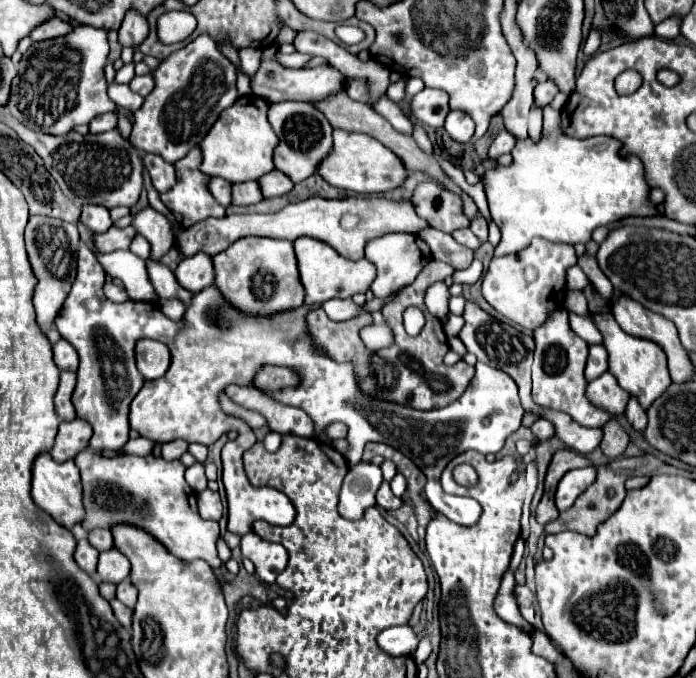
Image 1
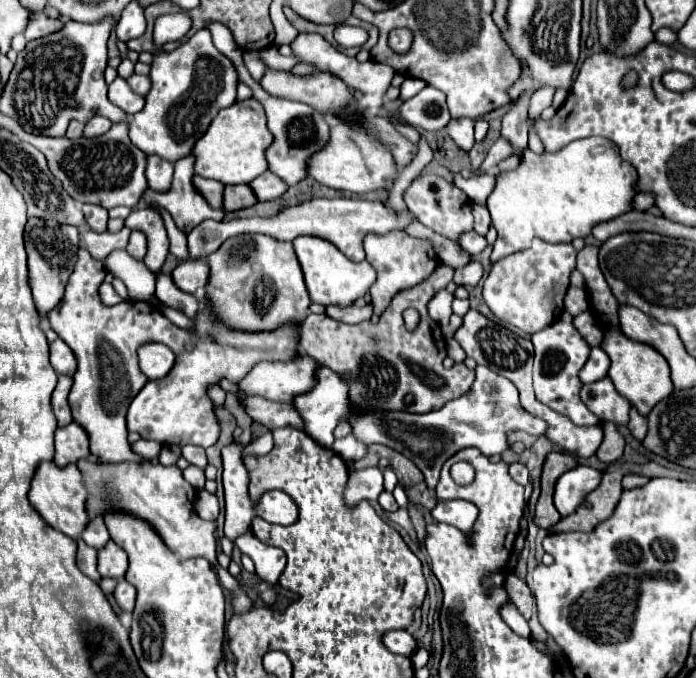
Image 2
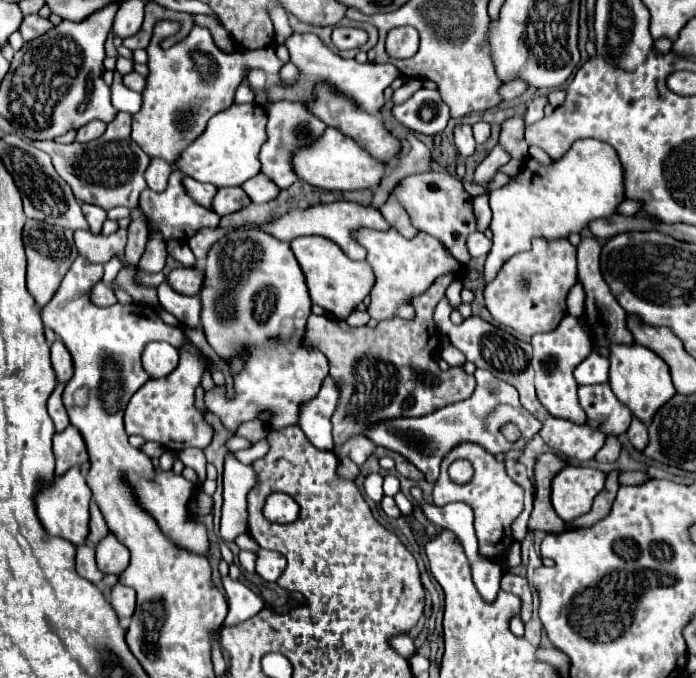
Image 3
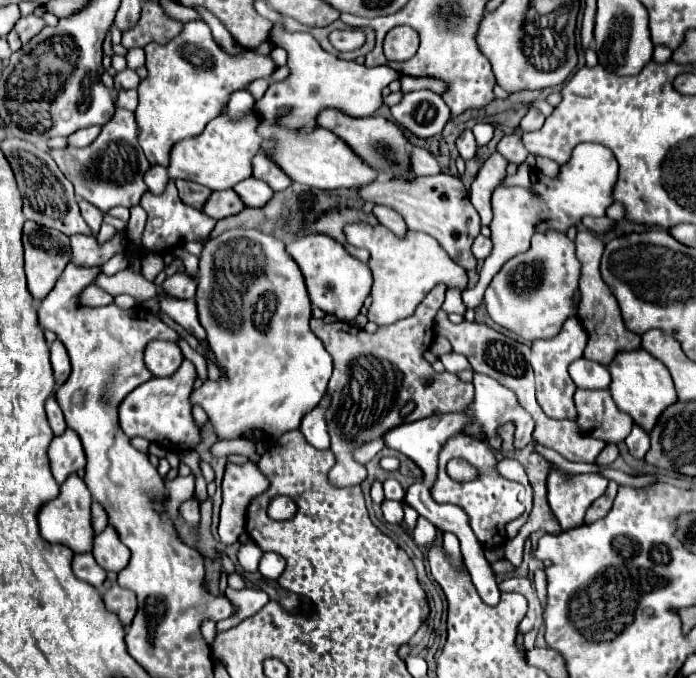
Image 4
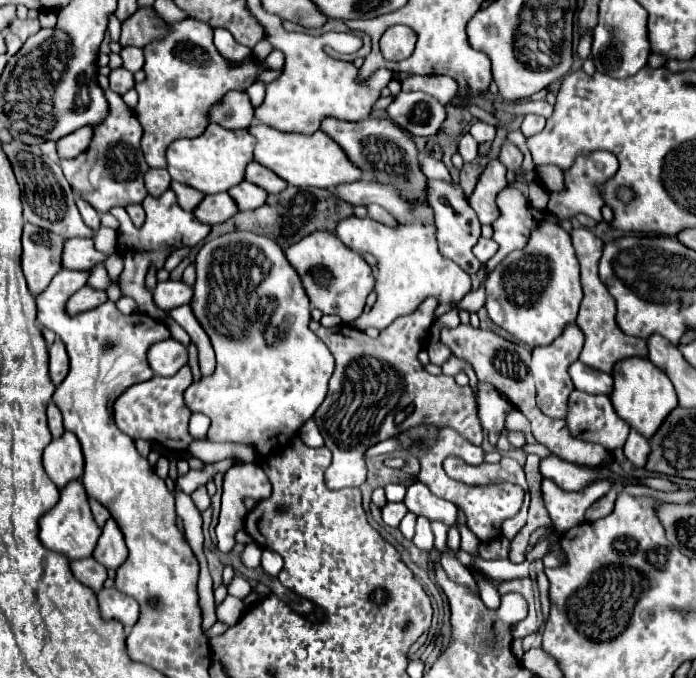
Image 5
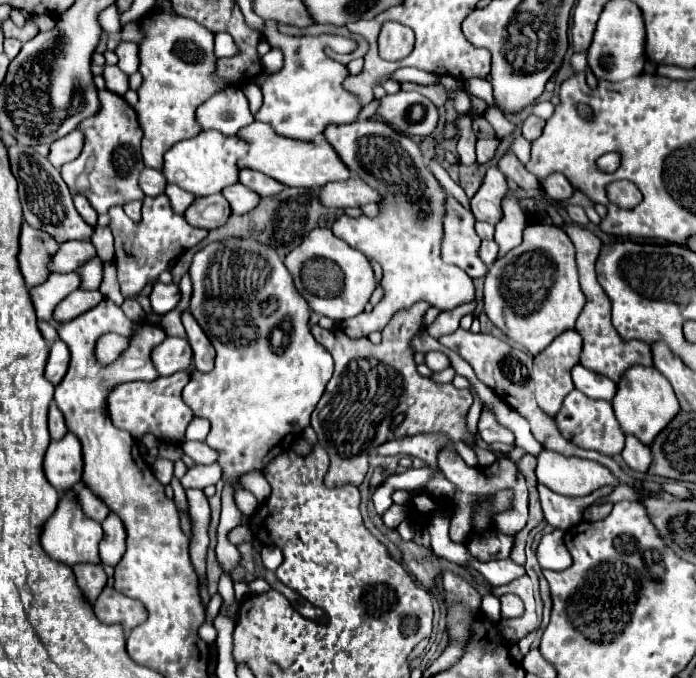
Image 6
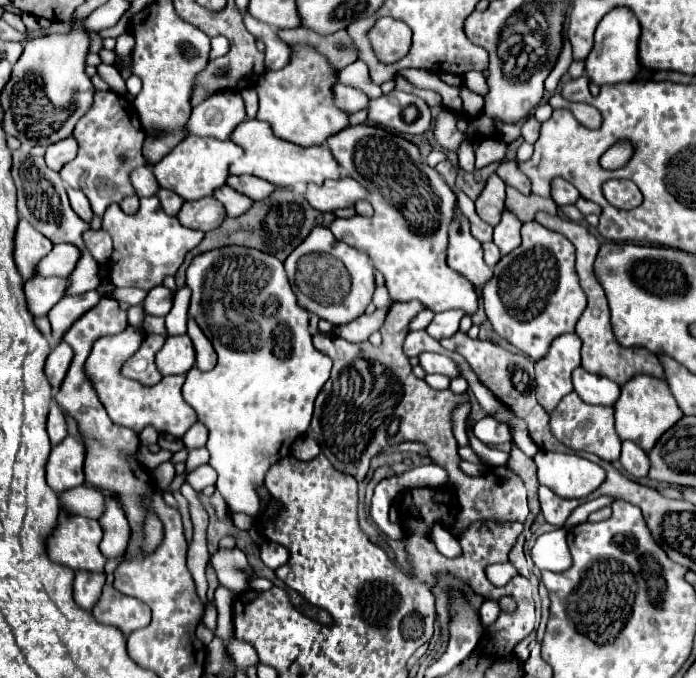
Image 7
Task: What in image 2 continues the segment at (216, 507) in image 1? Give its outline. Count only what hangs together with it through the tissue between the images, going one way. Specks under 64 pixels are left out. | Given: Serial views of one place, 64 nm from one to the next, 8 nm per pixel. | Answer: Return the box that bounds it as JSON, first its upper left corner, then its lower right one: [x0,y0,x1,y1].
[194,490,218,520]

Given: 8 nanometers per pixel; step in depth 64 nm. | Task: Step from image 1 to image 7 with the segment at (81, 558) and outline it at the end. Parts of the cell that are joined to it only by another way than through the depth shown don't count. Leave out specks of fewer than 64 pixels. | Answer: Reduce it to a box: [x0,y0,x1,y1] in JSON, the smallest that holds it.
[74,572,106,612]

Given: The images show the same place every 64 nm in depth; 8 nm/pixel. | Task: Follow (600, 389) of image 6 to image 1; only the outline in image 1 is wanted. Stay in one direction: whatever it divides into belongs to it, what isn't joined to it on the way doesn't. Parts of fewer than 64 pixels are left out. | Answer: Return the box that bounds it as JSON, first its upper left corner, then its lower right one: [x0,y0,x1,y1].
[584,346,608,380]

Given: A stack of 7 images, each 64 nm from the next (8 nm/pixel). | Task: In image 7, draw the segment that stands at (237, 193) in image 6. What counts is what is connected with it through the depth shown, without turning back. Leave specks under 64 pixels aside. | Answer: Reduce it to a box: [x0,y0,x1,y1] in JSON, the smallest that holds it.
[212,186,252,218]

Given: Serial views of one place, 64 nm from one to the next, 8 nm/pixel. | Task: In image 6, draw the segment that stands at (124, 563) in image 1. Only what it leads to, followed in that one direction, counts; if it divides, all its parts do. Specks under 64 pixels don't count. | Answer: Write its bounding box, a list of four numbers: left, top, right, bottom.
[100,512,126,566]

